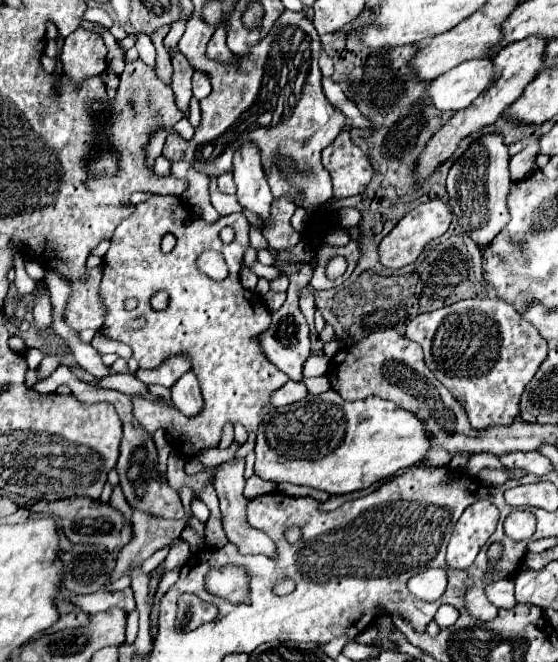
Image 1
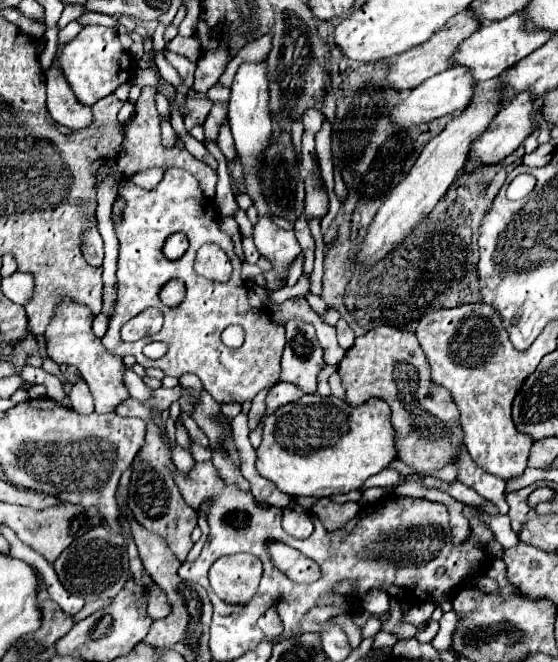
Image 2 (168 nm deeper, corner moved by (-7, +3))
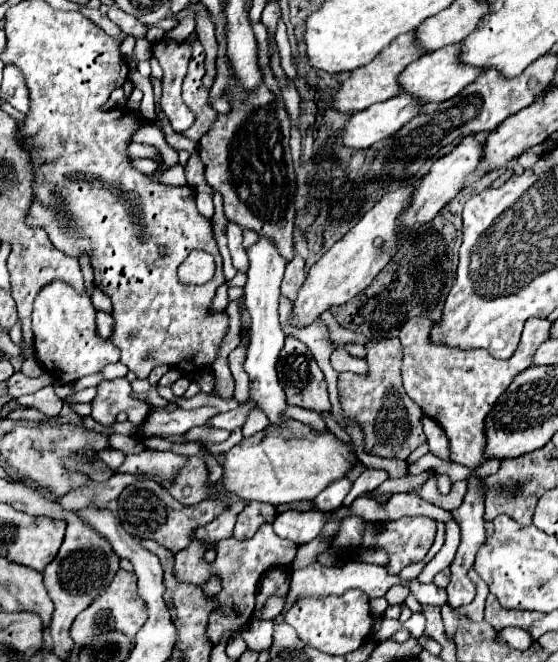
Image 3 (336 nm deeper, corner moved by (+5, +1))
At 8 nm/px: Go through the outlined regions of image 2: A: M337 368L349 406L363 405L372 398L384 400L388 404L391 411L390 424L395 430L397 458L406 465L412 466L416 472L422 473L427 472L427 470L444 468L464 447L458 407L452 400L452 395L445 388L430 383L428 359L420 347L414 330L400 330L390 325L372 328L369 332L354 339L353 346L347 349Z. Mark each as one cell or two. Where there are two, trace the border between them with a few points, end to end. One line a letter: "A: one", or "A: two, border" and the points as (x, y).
A: one

